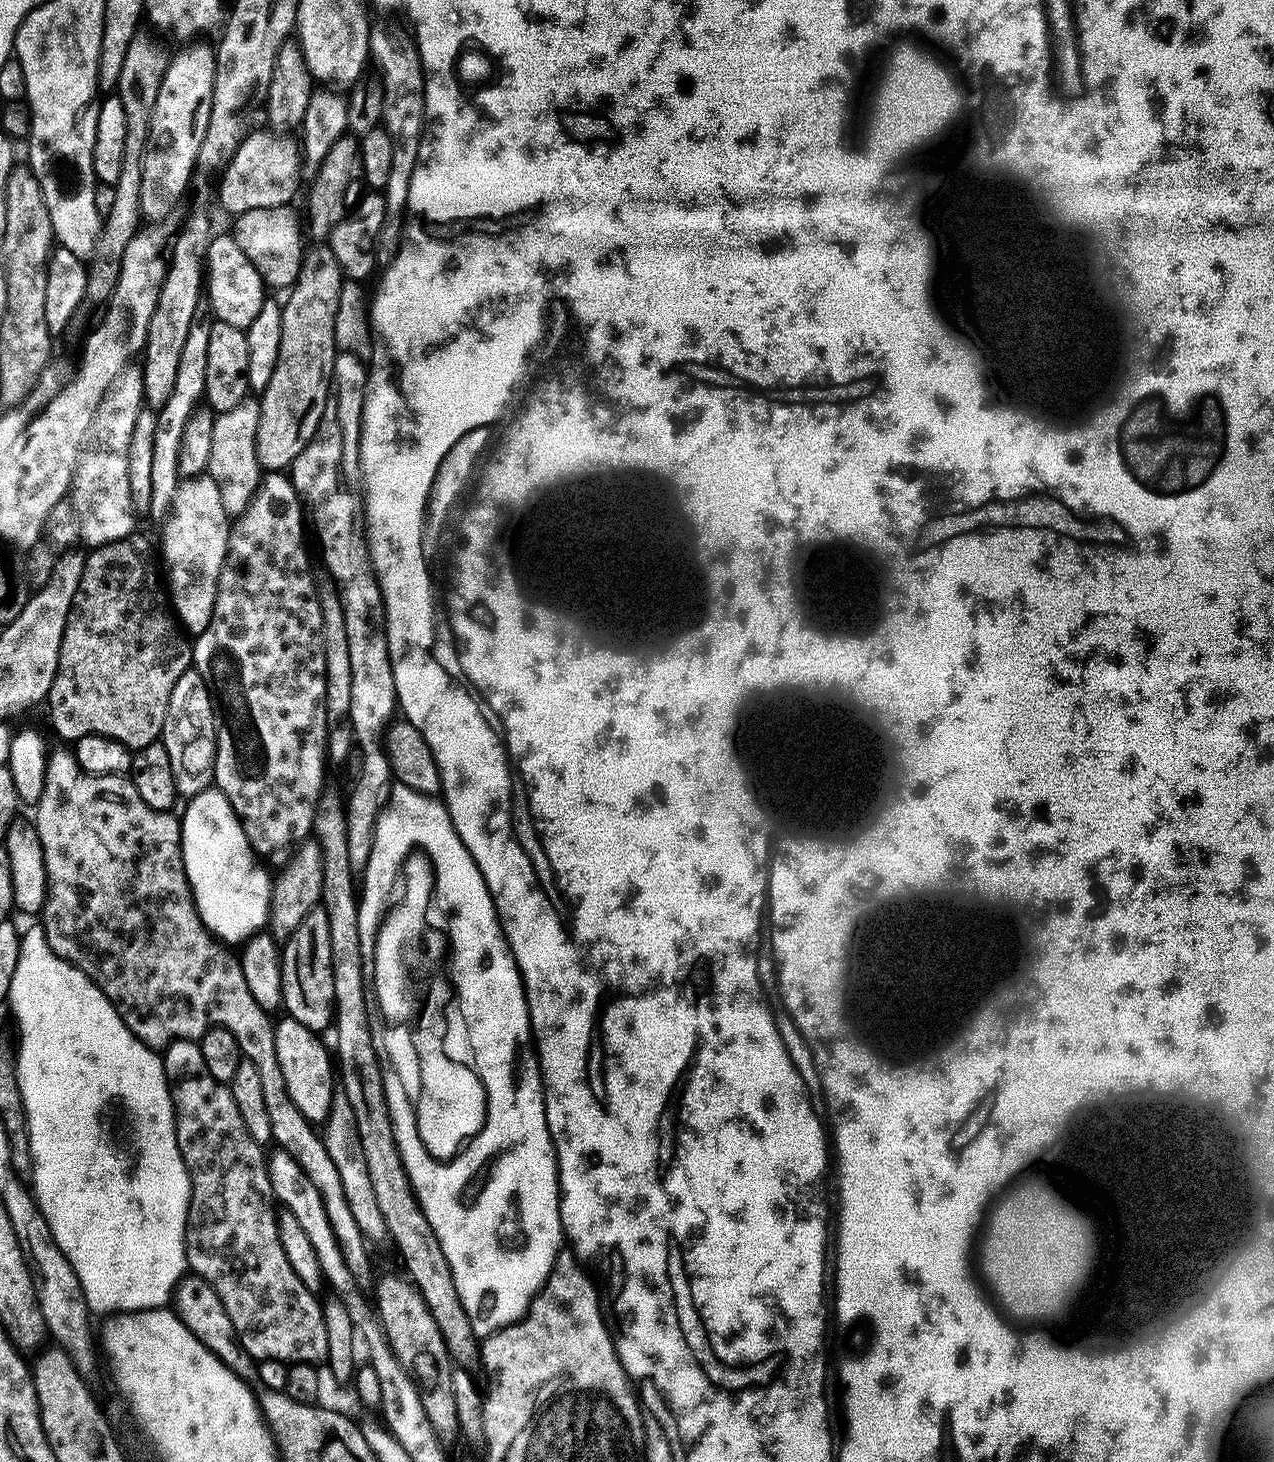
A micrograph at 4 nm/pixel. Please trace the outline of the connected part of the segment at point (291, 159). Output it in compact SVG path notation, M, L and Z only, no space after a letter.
M262 129L258 132L247 133L241 142L238 150L234 154L227 167L223 169L219 177L218 200L221 206L232 216L245 213L246 210L270 209L287 207L291 202L298 186L302 168L301 157L288 144L283 144L283 139L277 138L273 133Z

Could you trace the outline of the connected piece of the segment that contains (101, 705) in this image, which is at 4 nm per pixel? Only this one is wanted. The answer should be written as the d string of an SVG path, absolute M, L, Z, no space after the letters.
M133 534L127 536L126 538L122 538L118 542L110 542L109 544L102 544L93 547L91 551L89 551L84 557L82 582L78 582L78 590L74 594L74 602L72 603L72 605L70 606L70 610L68 611L68 621L66 622L66 626L64 627L64 633L62 634L62 646L60 647L60 653L58 654L58 666L56 667L56 677L54 678L54 682L50 686L50 690L48 691L48 695L46 697L46 705L48 704L48 712L50 715L52 715L53 730L56 731L62 739L69 740L69 742L78 741L84 736L105 736L110 740L118 741L118 743L124 745L124 747L129 750L139 750L141 748L145 748L146 746L150 746L151 744L157 743L157 741L161 739L164 730L164 723L166 722L166 718L168 717L168 707L170 706L170 694L174 694L174 686L178 686L178 678L182 678L182 674L186 674L193 667L193 641L189 639L189 637L186 635L185 629L182 627L179 619L177 619L177 617L174 615L173 609L170 607L170 596L169 593L166 591L165 585L162 583L161 569L160 572L158 569L156 569L156 556L158 560L157 549L155 552L155 550L152 549L151 542L148 541L146 537L140 535L141 534Z

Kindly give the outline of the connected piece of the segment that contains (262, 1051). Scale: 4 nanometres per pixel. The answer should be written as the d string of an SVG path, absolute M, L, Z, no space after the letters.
M64 748L58 749L57 752L55 749L48 757L42 798L39 804L35 805L34 812L36 812L36 817L34 817L36 833L42 842L44 865L48 875L48 899L44 902L42 927L44 937L48 939L48 945L52 947L54 954L61 956L63 960L69 960L75 968L80 968L85 972L92 982L99 986L104 997L116 1007L116 1013L120 1015L122 1022L130 1029L133 1036L137 1036L143 1044L153 1050L163 1049L174 1039L199 1041L205 1030L213 1026L230 1030L230 1034L238 1038L241 1053L250 1062L254 1062L254 1066L258 1066L258 1074L262 1074L262 1099L266 1102L266 1114L270 1117L270 1130L275 1147L288 1154L305 1171L307 1178L314 1182L315 1189L324 1200L326 1216L340 1245L340 1252L344 1256L346 1266L357 1278L370 1275L372 1264L368 1261L368 1248L364 1245L366 1237L364 1231L358 1226L358 1222L354 1222L354 1214L350 1214L350 1202L346 1202L346 1190L342 1190L342 1178L338 1178L338 1166L334 1166L334 1158L330 1158L326 1150L323 1135L317 1131L311 1120L304 1117L302 1110L294 1106L294 1098L290 1098L290 1090L286 1090L286 1078L282 1078L282 1070L278 1066L278 1054L274 1050L276 1029L273 1017L264 1012L262 1006L258 1006L258 1002L254 1002L254 994L250 994L250 986L246 986L246 978L242 974L239 961L234 956L227 956L223 952L225 949L214 941L212 934L204 927L200 915L196 912L196 904L192 901L192 888L189 887L184 873L184 859L180 857L180 820L172 817L171 811L159 812L146 806L146 802L142 802L142 794L138 794L138 790L127 775L93 776L91 772L82 772L75 755L69 749L67 752Z

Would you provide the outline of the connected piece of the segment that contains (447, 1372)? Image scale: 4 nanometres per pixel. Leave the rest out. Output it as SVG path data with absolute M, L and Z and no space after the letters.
M404 1274L384 1276L377 1282L374 1311L398 1362L402 1362L406 1374L410 1374L410 1378L416 1383L416 1389L422 1398L422 1410L426 1410L426 1418L430 1418L436 1437L442 1442L448 1442L459 1427L451 1384L454 1361L442 1338L442 1330L438 1330L434 1314L430 1314L428 1304L422 1298L419 1288Z

